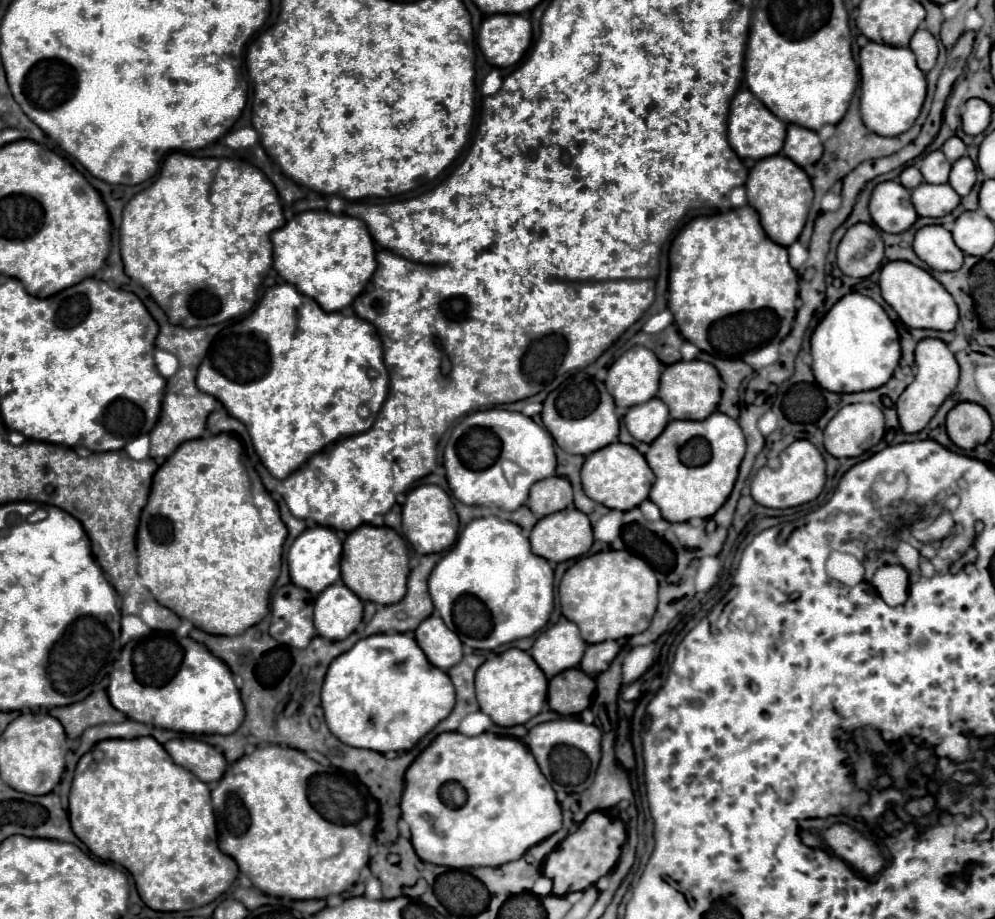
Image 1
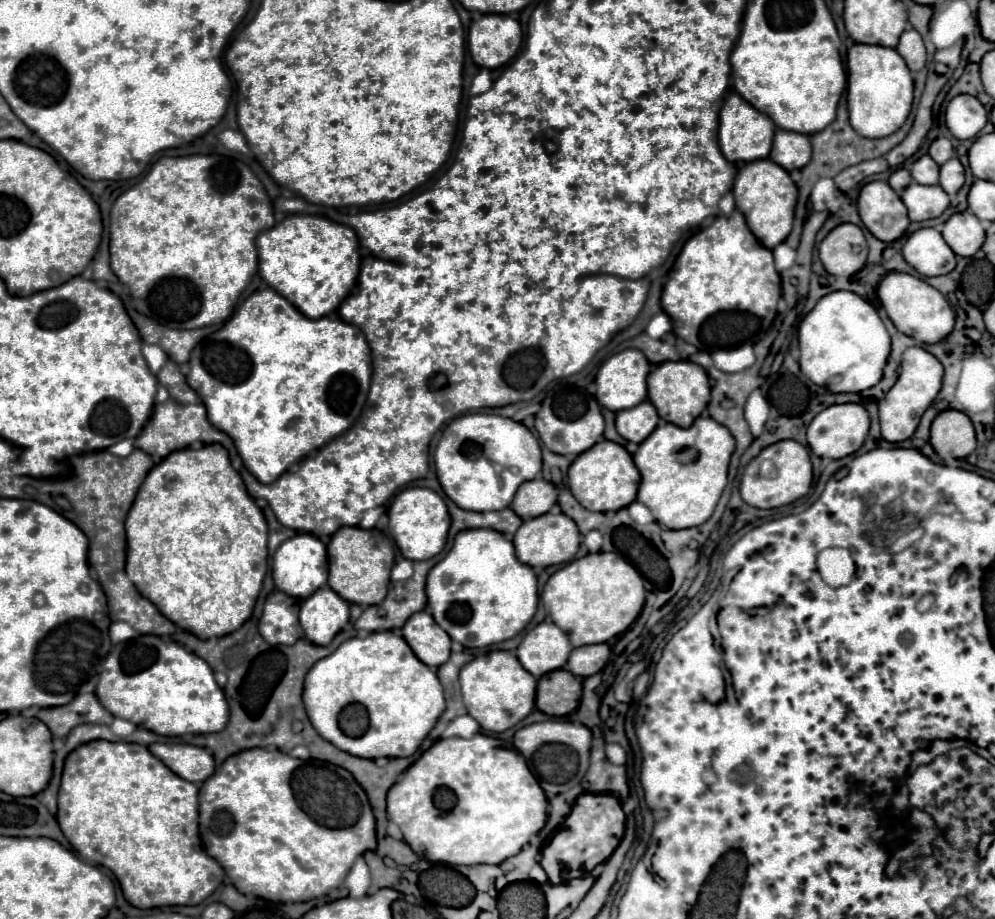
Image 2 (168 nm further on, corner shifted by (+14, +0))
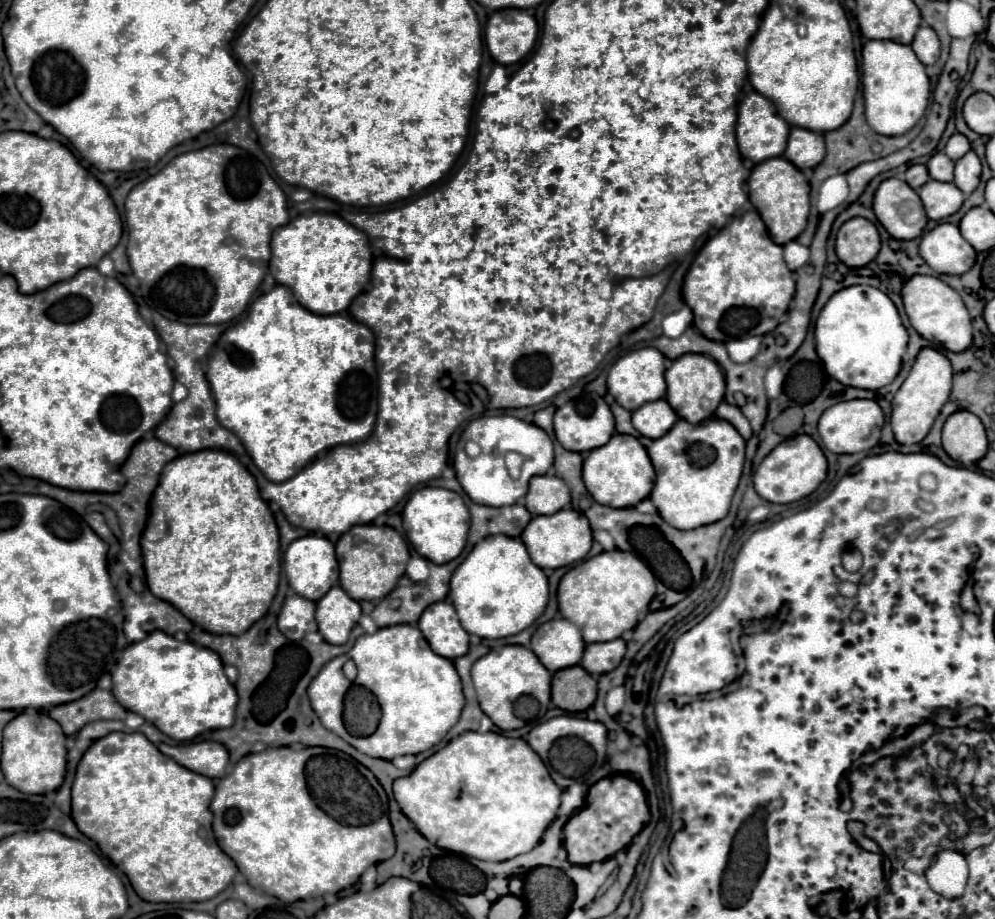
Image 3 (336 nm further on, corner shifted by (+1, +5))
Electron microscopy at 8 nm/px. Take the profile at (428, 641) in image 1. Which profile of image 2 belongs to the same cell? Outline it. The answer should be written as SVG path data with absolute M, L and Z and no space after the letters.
M428 610L412 614L402 628L402 636L412 646L414 654L430 668L438 668L450 658L452 640Z

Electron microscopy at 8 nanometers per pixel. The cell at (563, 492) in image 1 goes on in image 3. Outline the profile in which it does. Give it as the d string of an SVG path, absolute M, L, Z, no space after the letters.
M555 475L533 477L529 483L529 493L525 497L525 507L531 515L553 515L561 511L571 501L569 487Z

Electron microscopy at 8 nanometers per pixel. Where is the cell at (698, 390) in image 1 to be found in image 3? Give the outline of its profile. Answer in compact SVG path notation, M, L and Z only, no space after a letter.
M687 353L675 359L671 367L665 371L665 381L667 381L665 399L669 401L669 405L673 405L673 411L689 423L701 423L707 417L713 417L717 405L723 401L725 395L725 377L721 367L713 359L697 353Z

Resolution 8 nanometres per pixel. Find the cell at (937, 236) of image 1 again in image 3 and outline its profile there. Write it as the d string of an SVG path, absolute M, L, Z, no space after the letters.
M941 223L921 237L919 255L935 273L961 275L975 263L975 249L961 237L959 227Z

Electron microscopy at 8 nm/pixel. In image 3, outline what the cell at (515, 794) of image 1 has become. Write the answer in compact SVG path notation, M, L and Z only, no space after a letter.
M469 731L455 737L419 763L409 777L397 779L393 783L393 793L401 811L427 841L441 849L483 861L507 861L529 853L539 843L547 825L555 819L561 803L561 789L549 777L541 757L529 749L529 743L495 731Z

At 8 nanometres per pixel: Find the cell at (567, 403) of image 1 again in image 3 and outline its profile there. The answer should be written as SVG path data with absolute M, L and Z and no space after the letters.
M589 391L581 393L579 397L567 401L563 407L559 407L555 411L553 423L555 423L555 437L557 437L557 441L565 449L579 451L579 453L591 451L591 449L597 449L597 447L605 445L611 439L613 431L615 431L615 417L611 413L609 405L605 403L605 399L601 395L589 393Z

